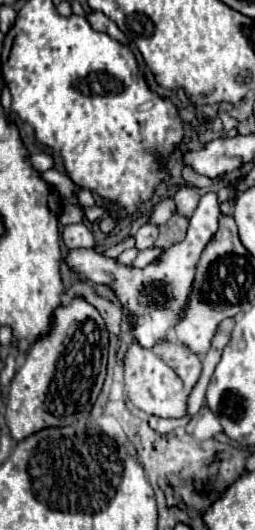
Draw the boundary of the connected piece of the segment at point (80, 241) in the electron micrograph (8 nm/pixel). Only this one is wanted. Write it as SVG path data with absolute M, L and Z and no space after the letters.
M69 224L63 228L63 242L69 250L73 248L95 248L93 232L85 224Z

